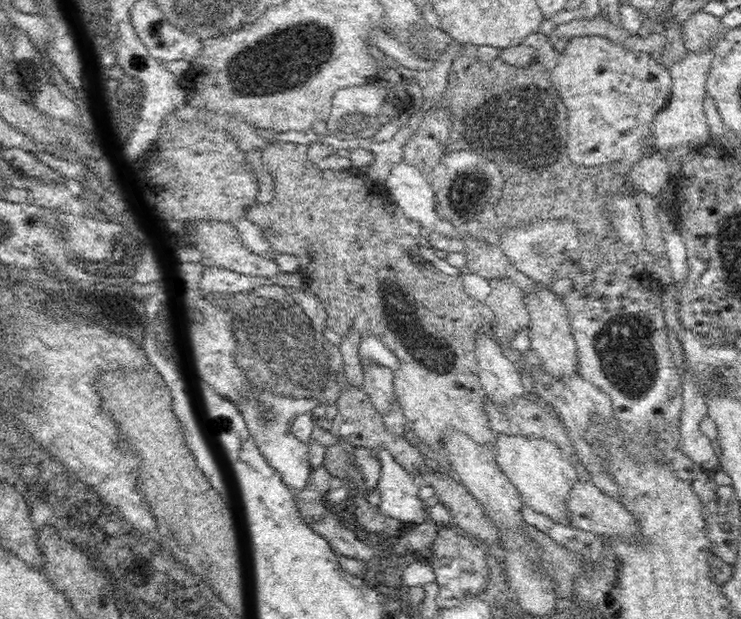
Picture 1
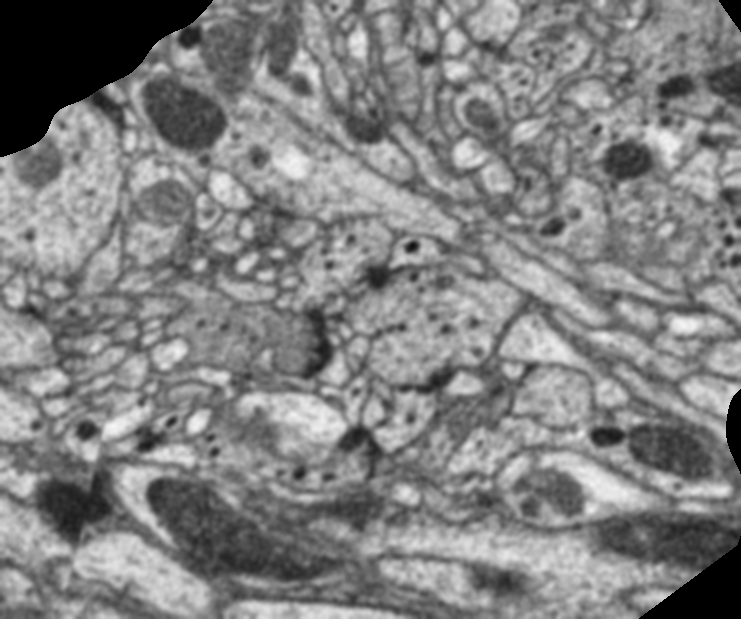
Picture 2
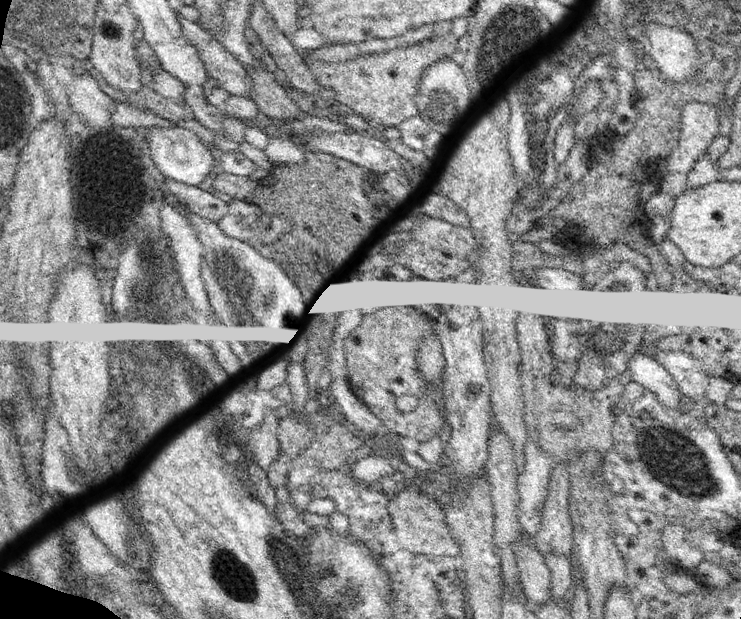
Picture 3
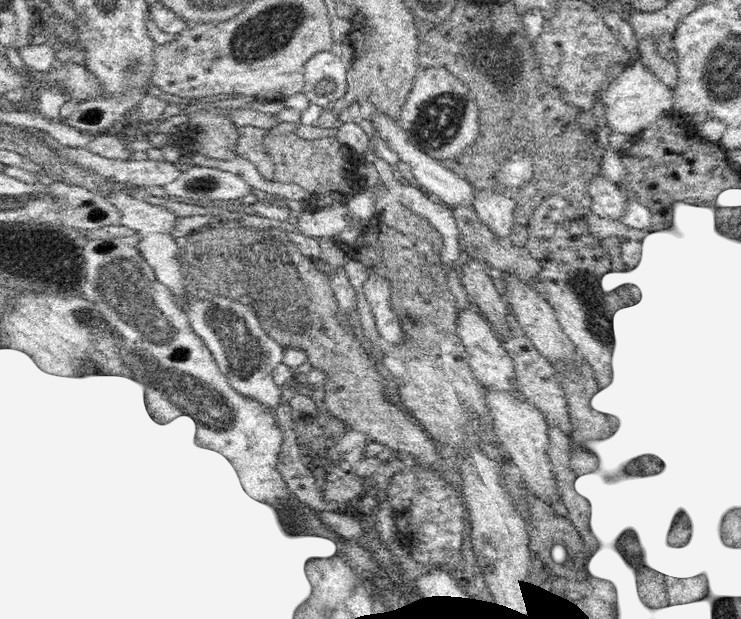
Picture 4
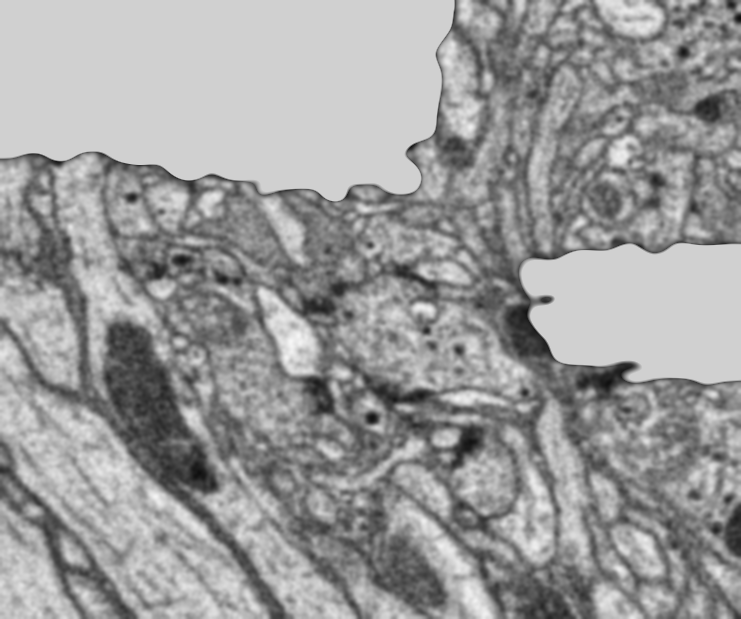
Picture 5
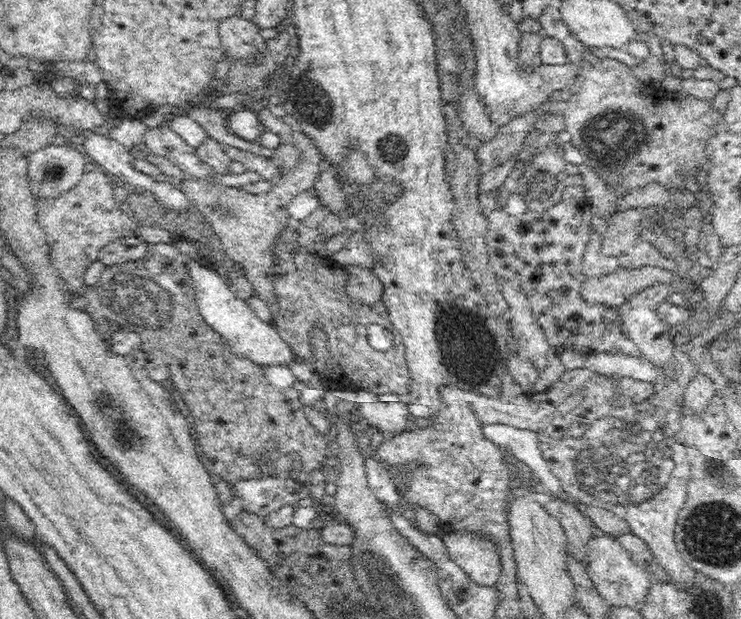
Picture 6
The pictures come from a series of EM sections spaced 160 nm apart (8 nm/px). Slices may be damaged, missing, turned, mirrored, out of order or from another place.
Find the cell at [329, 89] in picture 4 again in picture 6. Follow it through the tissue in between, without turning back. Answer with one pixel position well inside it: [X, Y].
[242, 39]

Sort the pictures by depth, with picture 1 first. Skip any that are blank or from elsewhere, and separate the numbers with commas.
1, 4, 3, 2, 5, 6

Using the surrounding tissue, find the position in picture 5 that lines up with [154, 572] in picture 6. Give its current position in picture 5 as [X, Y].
[197, 577]

